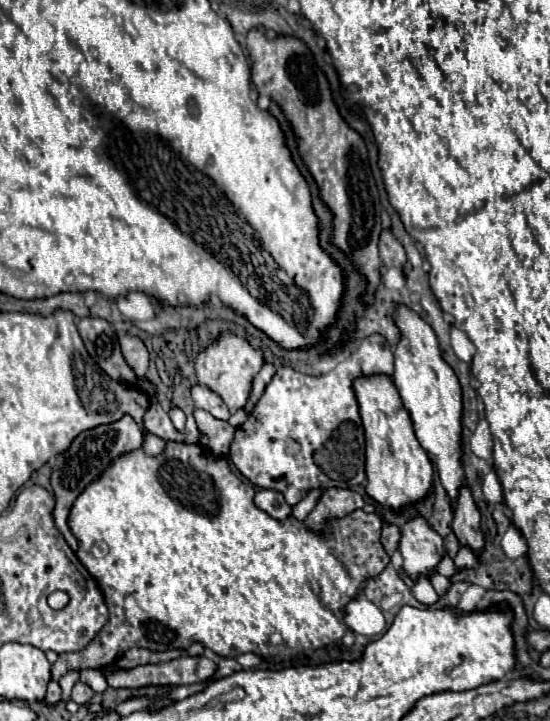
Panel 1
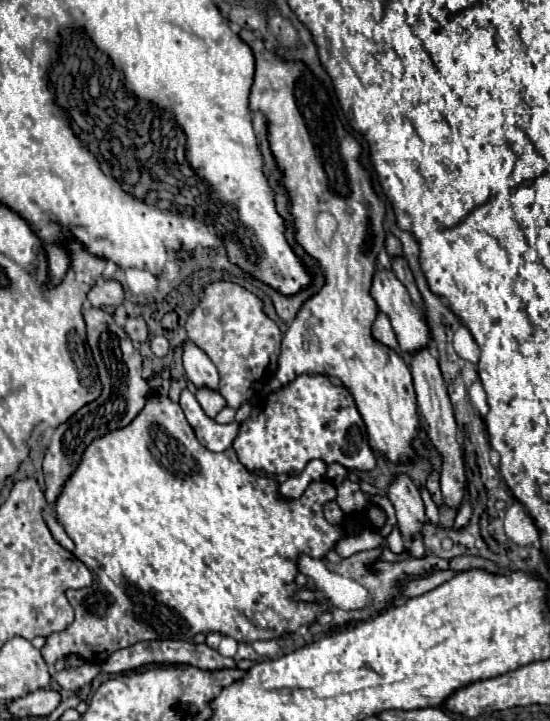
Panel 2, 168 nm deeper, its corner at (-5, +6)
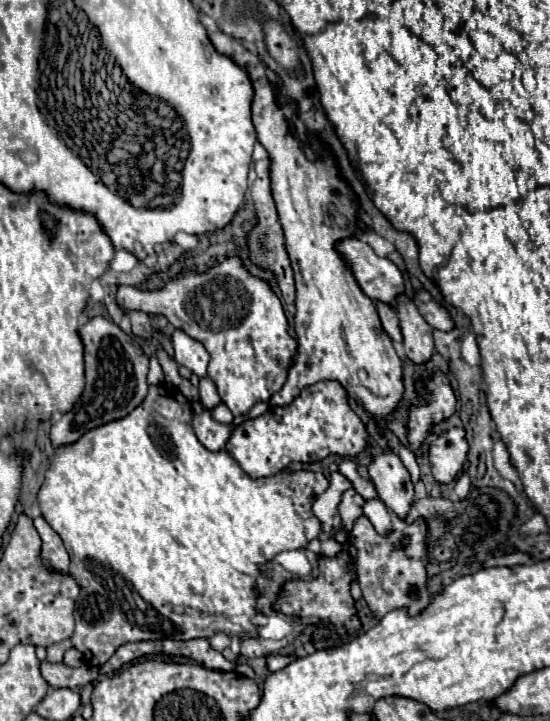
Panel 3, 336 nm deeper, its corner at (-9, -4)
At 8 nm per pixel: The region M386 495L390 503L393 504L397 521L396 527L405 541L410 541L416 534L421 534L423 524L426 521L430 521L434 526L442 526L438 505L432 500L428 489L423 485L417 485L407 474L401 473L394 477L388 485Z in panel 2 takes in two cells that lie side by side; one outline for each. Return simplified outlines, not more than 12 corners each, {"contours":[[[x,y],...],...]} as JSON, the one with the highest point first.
{"contours":[[[398,474],[386,495],[405,541],[421,534],[427,517],[419,485]],[[419,487],[425,506],[427,521],[434,526],[440,523],[438,505],[432,500],[428,489]]]}

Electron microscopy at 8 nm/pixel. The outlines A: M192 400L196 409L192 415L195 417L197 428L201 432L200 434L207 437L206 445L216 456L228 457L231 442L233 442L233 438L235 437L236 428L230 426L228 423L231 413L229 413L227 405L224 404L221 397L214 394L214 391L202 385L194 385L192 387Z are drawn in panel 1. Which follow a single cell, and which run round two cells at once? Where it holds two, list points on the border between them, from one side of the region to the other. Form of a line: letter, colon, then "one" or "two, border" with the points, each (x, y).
A: two, border (196, 409), (202, 408), (214, 417), (227, 423)

